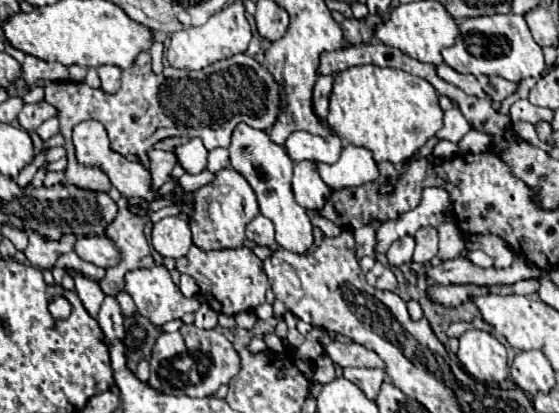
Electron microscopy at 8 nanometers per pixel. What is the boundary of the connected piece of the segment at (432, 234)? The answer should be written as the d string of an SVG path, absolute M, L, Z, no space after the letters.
M428 226L424 230L418 230L414 234L414 238L416 238L416 250L414 250L414 256L412 256L414 262L428 262L430 258L436 256L436 252L438 252L438 232L436 232L436 228Z

